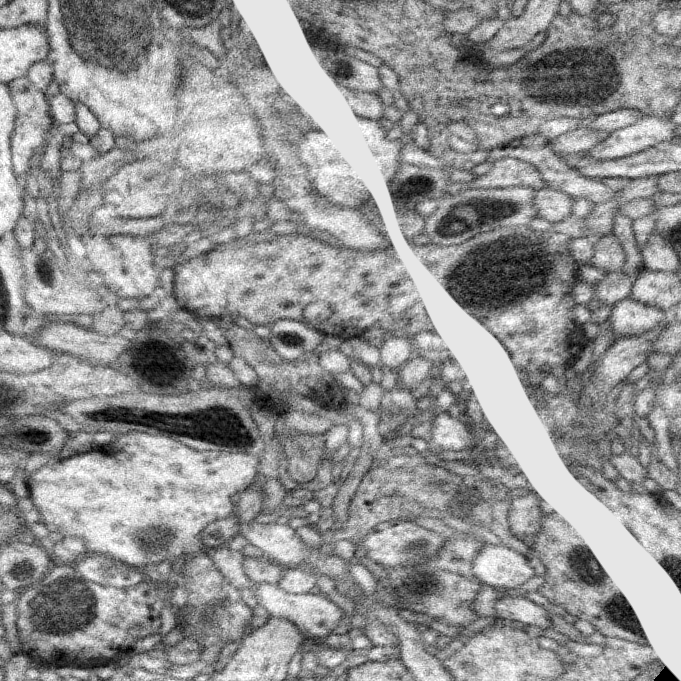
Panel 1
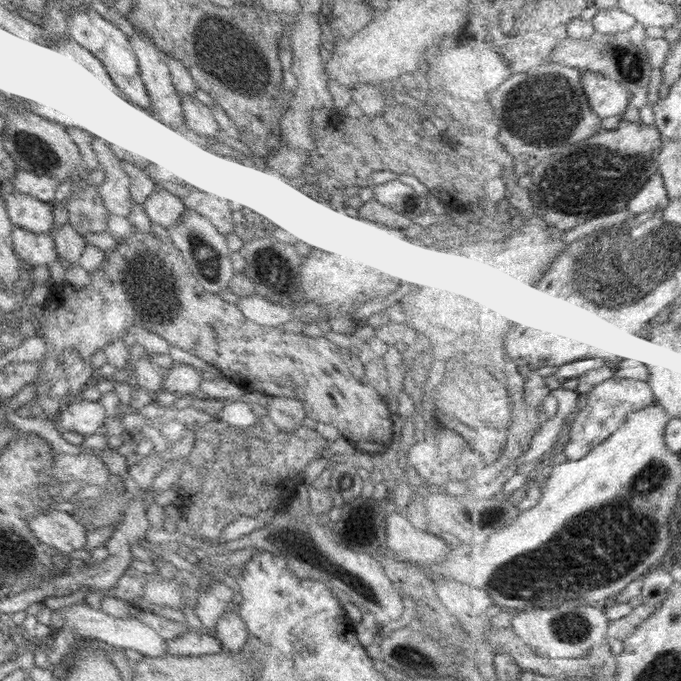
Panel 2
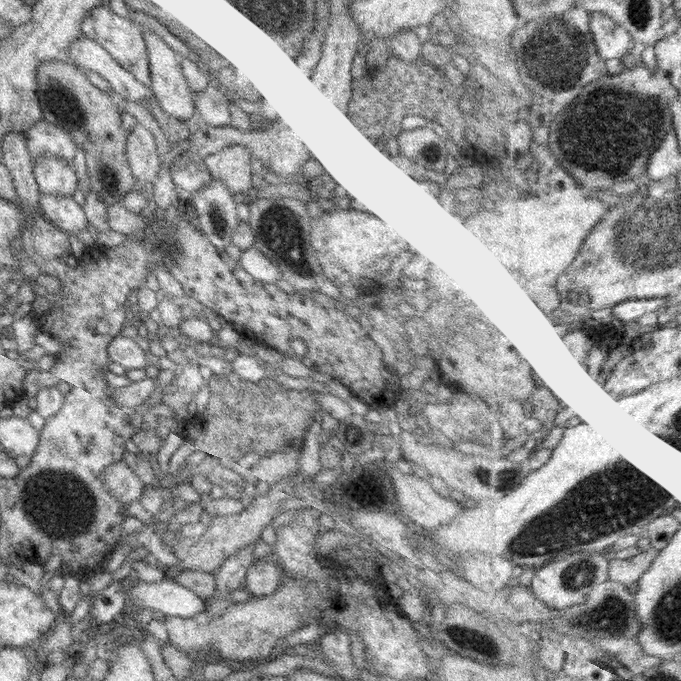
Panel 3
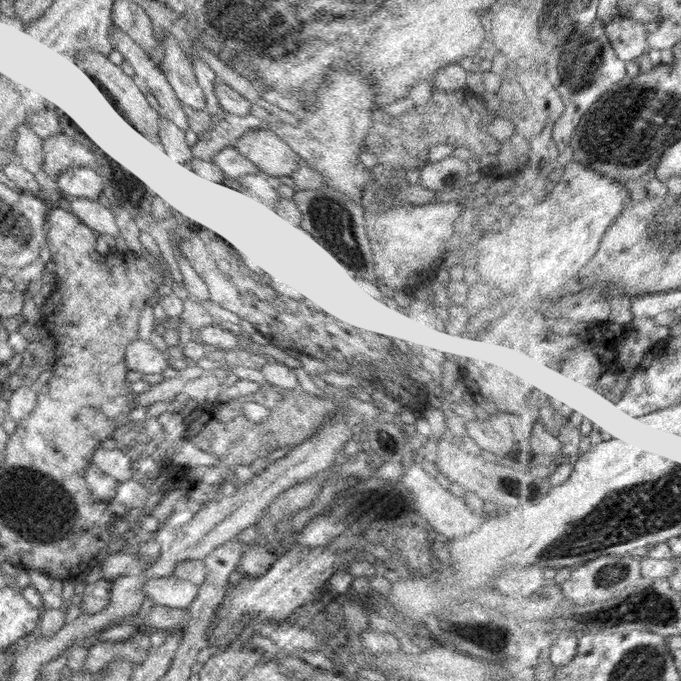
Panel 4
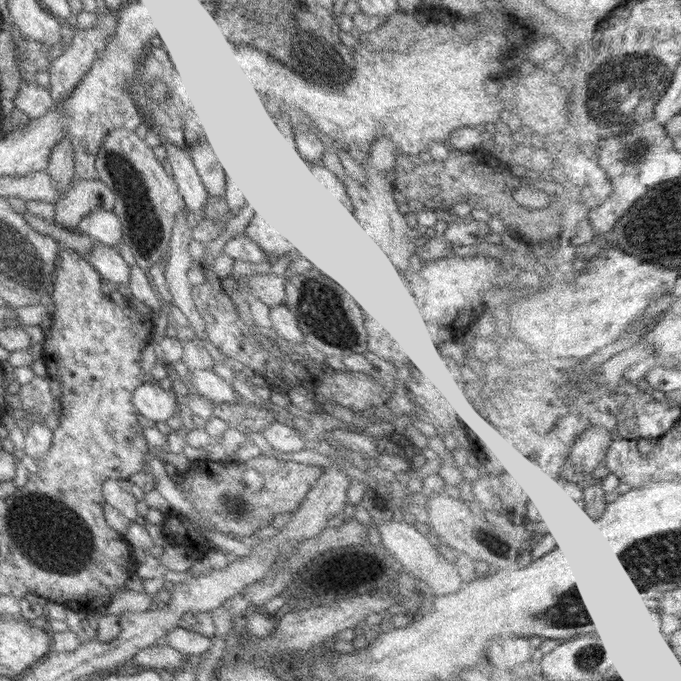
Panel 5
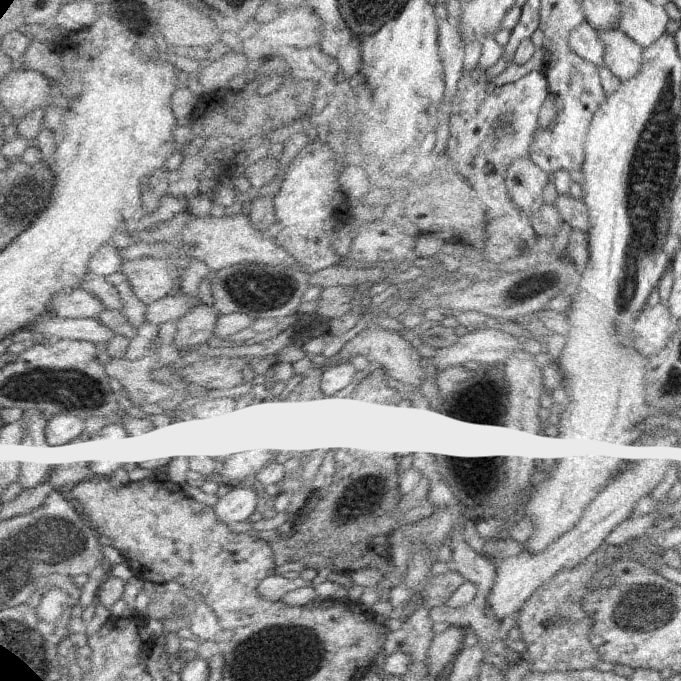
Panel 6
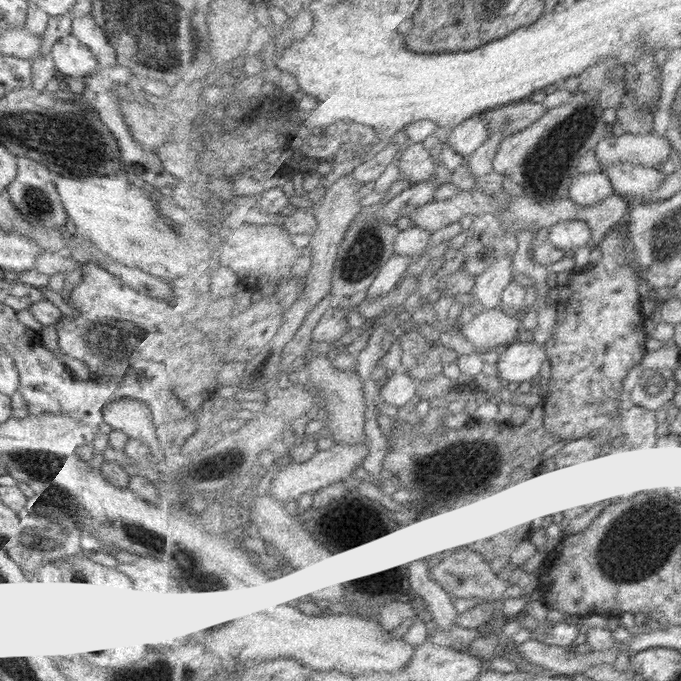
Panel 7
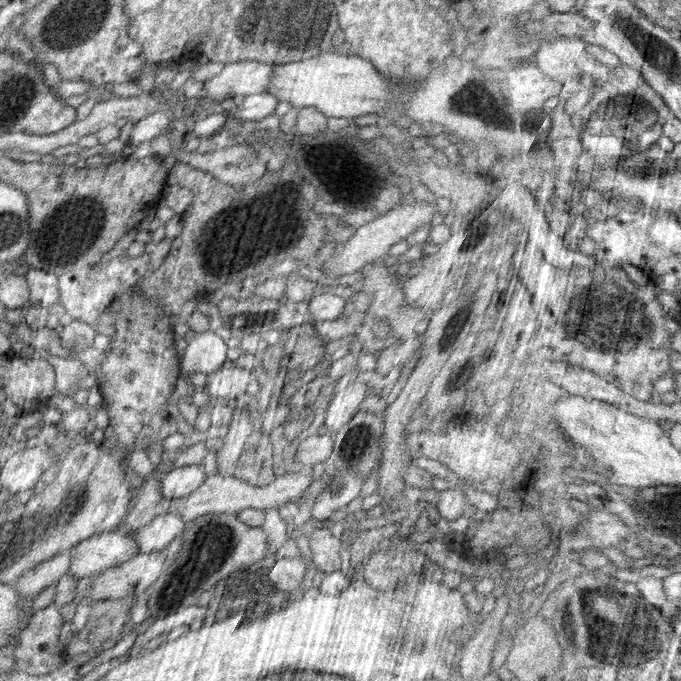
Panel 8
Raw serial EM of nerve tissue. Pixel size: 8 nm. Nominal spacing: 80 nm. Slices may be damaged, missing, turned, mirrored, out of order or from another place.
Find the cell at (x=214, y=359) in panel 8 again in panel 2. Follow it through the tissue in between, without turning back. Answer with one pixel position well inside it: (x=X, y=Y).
(x=84, y=417)

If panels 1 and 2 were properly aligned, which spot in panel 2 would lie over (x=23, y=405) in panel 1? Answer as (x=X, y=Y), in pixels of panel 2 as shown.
(x=427, y=633)

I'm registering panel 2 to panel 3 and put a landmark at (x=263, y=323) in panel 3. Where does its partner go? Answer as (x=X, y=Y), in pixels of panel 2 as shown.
(x=260, y=367)

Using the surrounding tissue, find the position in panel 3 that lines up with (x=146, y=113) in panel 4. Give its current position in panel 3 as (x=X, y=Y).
(x=125, y=135)

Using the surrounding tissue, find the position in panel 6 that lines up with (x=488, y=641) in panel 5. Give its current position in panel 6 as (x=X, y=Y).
(x=627, y=347)

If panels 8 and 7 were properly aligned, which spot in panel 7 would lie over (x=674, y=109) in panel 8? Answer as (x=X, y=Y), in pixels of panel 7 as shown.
(x=9, y=514)

